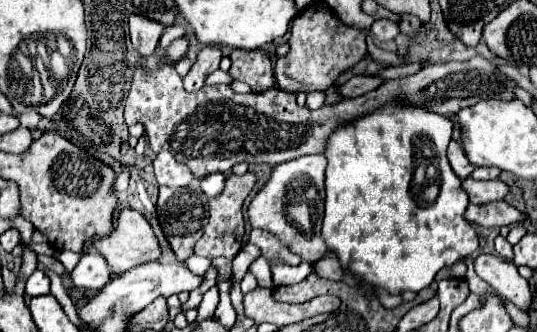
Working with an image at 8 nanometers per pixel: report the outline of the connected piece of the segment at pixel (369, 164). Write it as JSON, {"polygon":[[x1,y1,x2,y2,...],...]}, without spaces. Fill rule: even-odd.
{"polygon":[[387,107,387,111,377,111,377,113,365,115,363,119,357,119,355,123,341,127,327,141,325,157,329,163,327,163,327,173,325,173,325,217,323,217,321,237,327,245,327,249,339,261,341,269,345,273,355,275,357,289,371,293,375,297,379,295,379,289,385,289,391,295,401,295,403,291,421,291,421,289,429,287,429,283,435,279,439,269,451,267,453,263,465,259,479,247,479,237,477,237,475,229,471,227,471,223,467,223,467,219,465,219,465,211,469,207,469,197,461,185,463,179,459,179,453,173,453,169,447,161,446,151,449,141,451,141,451,135,453,135,453,123,449,119,443,119,441,115,435,115,429,111,419,111,417,107]]}

